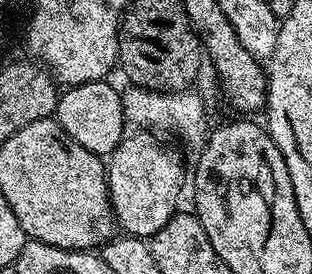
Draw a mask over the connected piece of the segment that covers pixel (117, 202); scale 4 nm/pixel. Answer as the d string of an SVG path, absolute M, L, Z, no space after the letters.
M152 132L129 133L114 153L107 155L108 195L116 225L125 235L150 240L177 213L180 189L185 189L184 166L172 150L156 142Z

